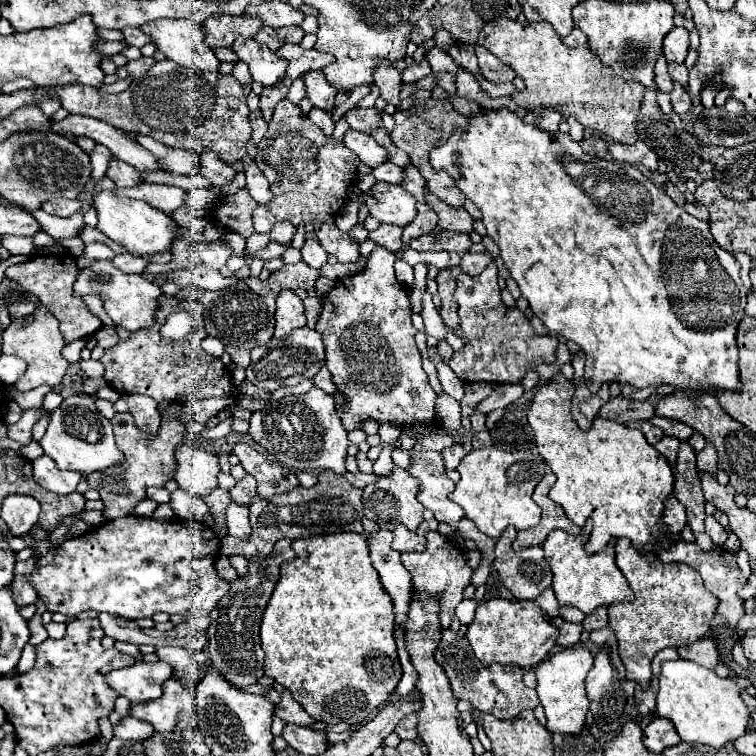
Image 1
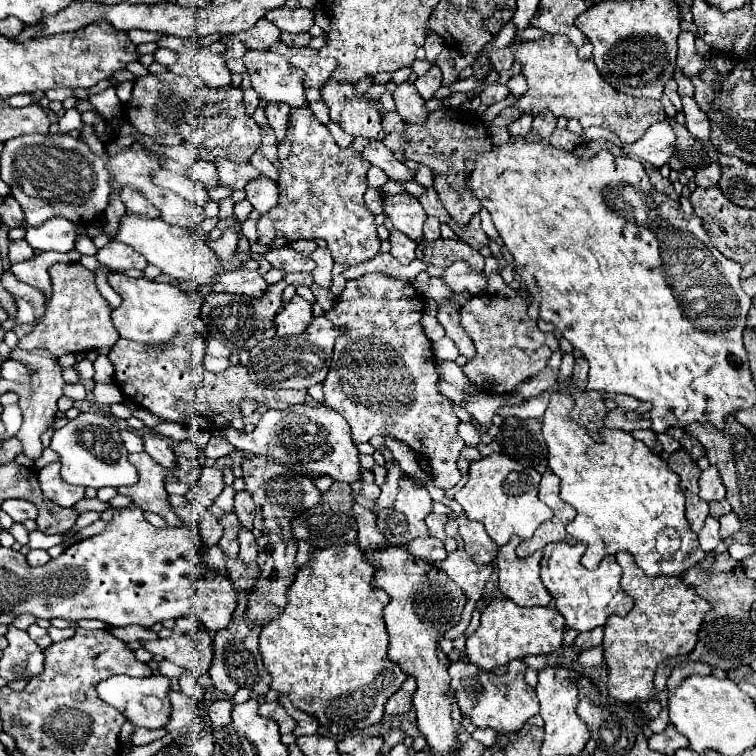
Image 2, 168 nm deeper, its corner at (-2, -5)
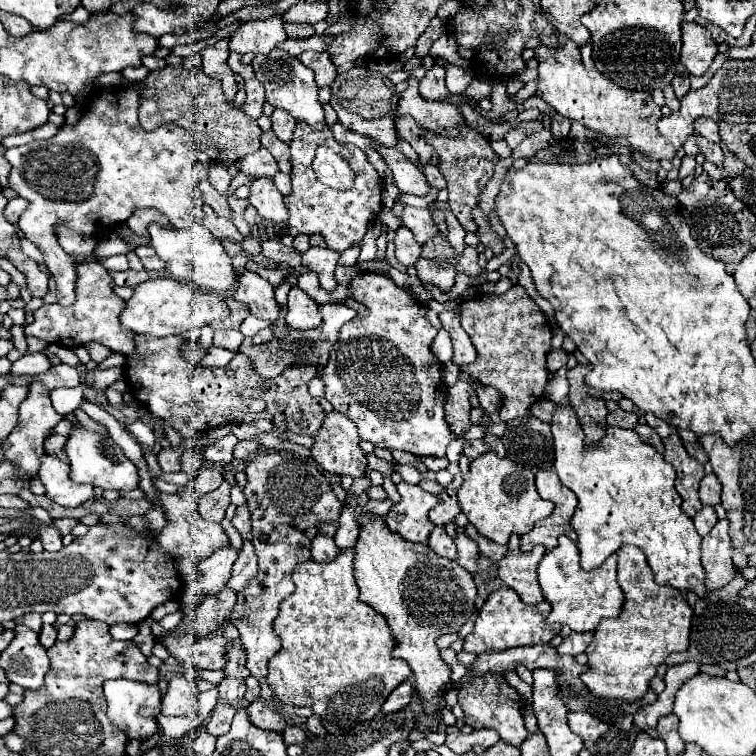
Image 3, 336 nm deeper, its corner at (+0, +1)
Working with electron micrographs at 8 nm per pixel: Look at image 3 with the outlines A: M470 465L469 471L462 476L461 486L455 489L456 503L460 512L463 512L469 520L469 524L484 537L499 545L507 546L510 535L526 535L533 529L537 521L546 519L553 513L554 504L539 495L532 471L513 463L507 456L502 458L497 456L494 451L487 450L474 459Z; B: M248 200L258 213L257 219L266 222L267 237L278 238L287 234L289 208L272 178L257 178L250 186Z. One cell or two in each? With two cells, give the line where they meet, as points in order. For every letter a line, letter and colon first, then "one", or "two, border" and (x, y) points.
A: one
B: one

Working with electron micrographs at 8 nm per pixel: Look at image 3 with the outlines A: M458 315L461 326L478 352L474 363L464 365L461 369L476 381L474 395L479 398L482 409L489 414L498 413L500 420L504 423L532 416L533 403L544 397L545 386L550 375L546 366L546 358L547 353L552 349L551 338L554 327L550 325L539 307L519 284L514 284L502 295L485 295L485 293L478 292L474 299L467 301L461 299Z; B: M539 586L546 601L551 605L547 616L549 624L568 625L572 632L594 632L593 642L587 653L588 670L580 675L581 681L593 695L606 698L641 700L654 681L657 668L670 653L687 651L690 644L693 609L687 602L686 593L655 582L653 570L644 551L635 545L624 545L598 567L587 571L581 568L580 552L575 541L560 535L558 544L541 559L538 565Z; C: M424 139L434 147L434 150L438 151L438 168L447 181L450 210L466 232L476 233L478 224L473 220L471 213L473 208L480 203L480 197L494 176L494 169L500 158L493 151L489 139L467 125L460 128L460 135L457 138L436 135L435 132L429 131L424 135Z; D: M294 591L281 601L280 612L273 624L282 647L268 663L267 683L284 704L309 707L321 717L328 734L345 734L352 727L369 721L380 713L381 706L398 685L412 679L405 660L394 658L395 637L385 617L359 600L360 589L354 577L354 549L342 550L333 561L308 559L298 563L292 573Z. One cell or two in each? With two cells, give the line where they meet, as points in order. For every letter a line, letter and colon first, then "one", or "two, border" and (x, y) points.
A: two, border (477, 385), (490, 385), (499, 393), (500, 406), (498, 412)
B: two, border (616, 553), (617, 582), (623, 593), (622, 607), (617, 616), (604, 618), (594, 631)
C: one
D: one

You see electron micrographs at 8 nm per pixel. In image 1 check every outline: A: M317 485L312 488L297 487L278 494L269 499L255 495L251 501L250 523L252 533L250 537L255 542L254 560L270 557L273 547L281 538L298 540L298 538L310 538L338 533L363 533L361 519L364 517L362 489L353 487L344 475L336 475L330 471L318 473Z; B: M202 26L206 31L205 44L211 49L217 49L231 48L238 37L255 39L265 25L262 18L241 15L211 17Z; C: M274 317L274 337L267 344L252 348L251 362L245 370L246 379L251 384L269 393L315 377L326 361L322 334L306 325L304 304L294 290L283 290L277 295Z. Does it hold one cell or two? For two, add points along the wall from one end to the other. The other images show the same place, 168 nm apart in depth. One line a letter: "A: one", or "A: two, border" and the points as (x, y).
A: one
B: one
C: two, border (306, 325), (296, 327), (282, 338), (274, 337)

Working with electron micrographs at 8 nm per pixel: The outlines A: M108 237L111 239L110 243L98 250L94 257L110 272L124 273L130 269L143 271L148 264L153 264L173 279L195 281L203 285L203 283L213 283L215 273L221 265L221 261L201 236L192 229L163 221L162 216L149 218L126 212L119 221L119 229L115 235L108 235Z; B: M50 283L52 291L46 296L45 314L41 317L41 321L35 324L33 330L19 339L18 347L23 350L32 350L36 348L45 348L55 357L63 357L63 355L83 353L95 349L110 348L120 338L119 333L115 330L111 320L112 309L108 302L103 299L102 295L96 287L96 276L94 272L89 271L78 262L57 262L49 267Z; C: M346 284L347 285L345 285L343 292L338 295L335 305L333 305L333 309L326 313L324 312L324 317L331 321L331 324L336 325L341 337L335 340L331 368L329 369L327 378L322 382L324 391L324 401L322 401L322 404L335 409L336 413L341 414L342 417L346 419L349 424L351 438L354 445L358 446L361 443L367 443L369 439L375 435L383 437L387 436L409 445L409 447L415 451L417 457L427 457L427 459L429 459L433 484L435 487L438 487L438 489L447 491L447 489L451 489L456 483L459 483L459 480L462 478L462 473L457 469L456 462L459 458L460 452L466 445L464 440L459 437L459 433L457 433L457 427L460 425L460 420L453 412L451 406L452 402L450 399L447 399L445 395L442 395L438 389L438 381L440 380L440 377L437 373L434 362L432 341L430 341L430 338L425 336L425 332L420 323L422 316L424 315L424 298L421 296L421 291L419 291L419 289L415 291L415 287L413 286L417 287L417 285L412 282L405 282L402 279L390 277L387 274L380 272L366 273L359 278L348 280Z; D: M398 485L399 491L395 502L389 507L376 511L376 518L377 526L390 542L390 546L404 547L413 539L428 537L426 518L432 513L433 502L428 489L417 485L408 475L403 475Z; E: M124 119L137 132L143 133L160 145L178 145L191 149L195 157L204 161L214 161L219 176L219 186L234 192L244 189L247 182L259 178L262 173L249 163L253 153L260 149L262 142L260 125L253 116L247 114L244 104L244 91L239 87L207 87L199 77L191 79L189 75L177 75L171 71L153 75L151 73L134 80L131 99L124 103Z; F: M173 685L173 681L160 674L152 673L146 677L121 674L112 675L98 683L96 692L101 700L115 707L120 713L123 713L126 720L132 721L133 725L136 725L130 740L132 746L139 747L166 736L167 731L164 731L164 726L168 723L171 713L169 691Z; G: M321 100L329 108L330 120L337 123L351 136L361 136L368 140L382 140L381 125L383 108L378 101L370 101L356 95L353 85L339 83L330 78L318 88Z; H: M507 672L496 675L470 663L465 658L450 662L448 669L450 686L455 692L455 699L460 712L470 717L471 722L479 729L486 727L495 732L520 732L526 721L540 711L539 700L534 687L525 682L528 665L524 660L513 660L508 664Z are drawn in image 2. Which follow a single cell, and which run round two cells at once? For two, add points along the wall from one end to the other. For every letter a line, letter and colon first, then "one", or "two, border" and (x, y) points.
A: two, border (110, 241), (115, 240), (128, 244), (148, 263)
B: one
C: one
D: one
E: two, border (214, 161), (219, 156), (223, 156), (239, 164), (248, 162)
F: two, border (135, 726), (149, 728), (163, 728)
G: one
H: one

